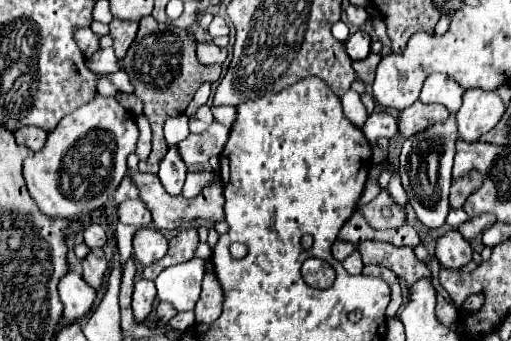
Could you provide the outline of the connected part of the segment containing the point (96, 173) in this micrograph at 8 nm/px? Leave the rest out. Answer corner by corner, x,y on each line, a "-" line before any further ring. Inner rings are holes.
97,95
93,101
85,103
77,111
69,113
59,121
59,125
49,133
47,143
41,151
37,151
33,157
25,159
23,165
23,177
27,183
27,191
37,203
39,211
47,217
59,217
59,219
71,219
81,215
83,211
95,211
99,209
109,195
117,189
123,175
127,173
127,155
135,151
135,143
139,137
139,129
135,123
135,115
125,111
113,97
105,99

